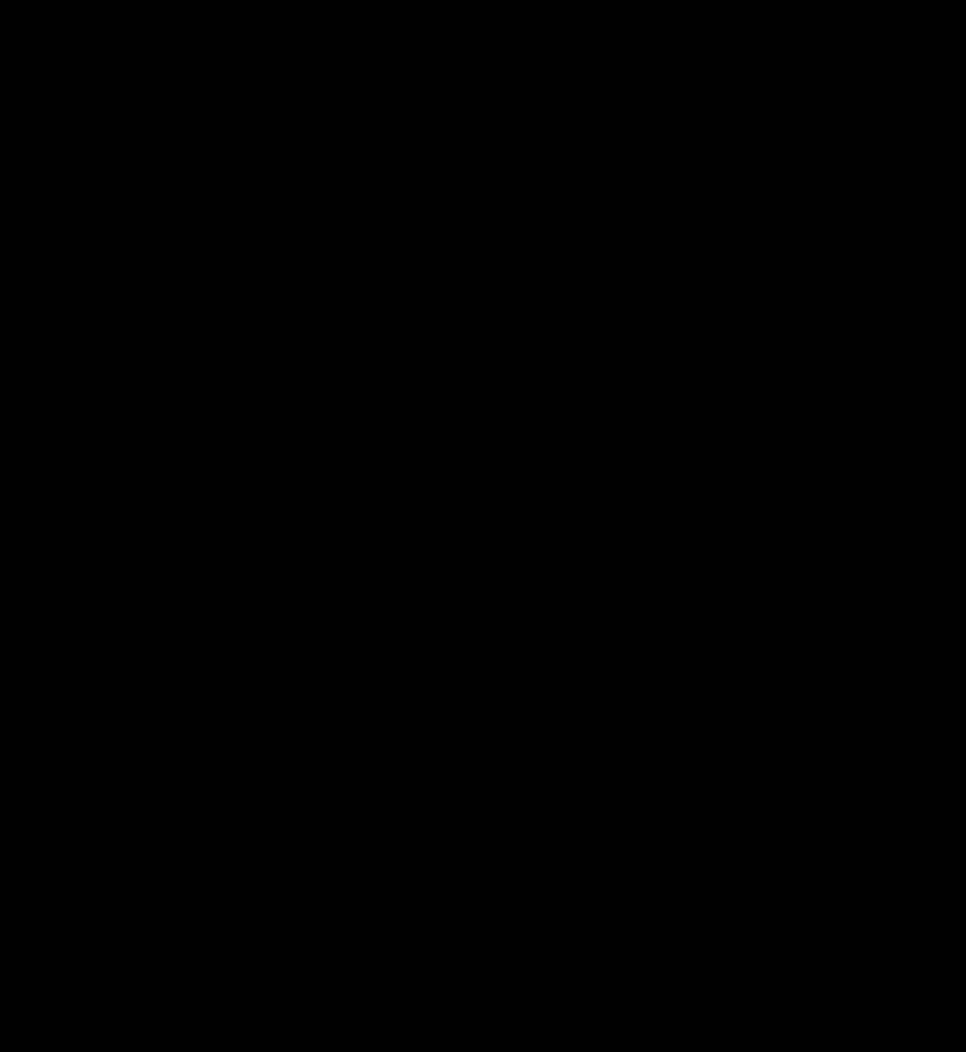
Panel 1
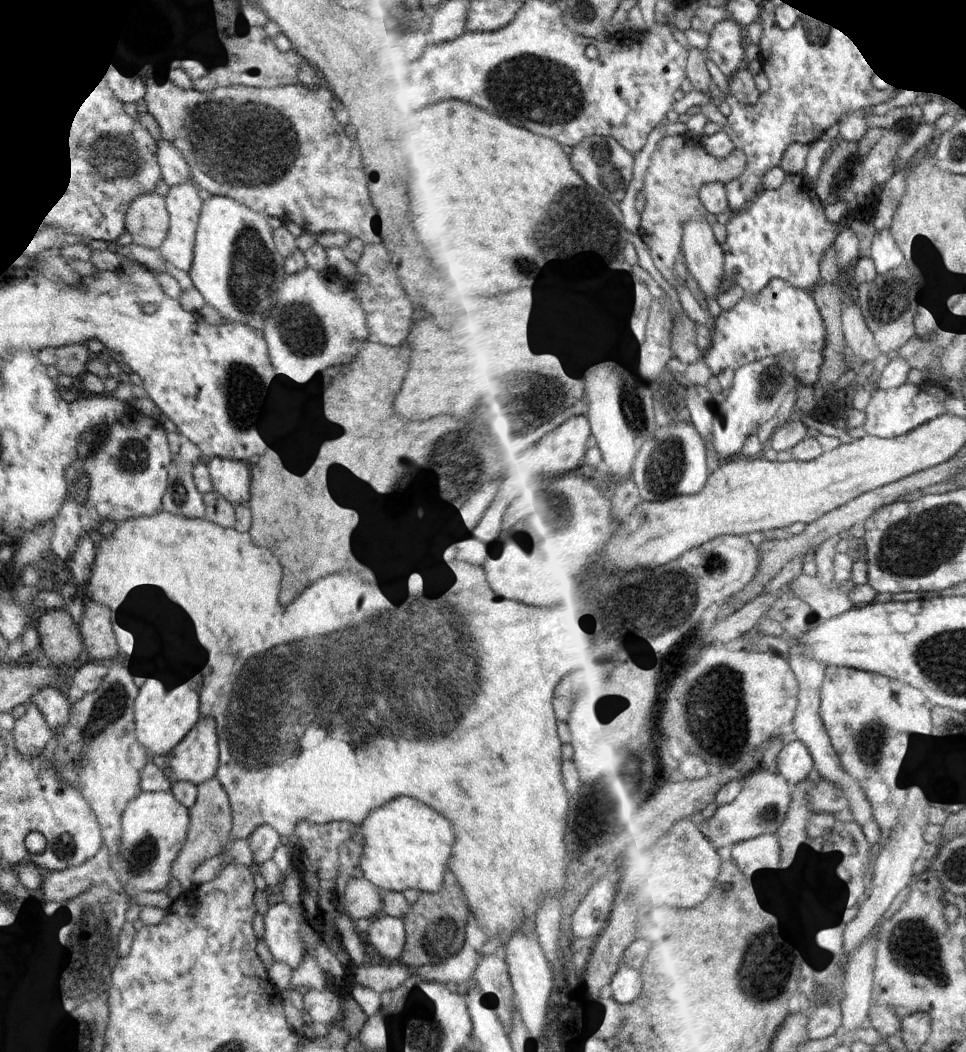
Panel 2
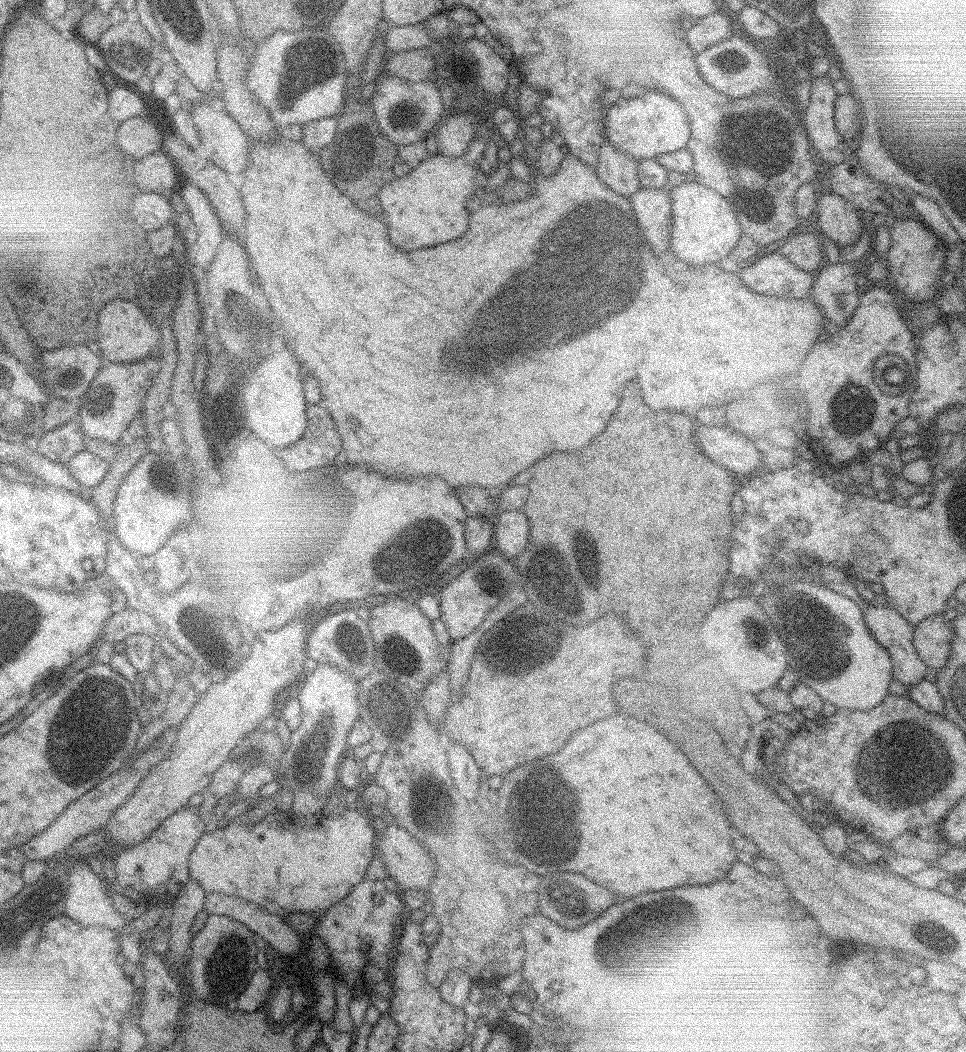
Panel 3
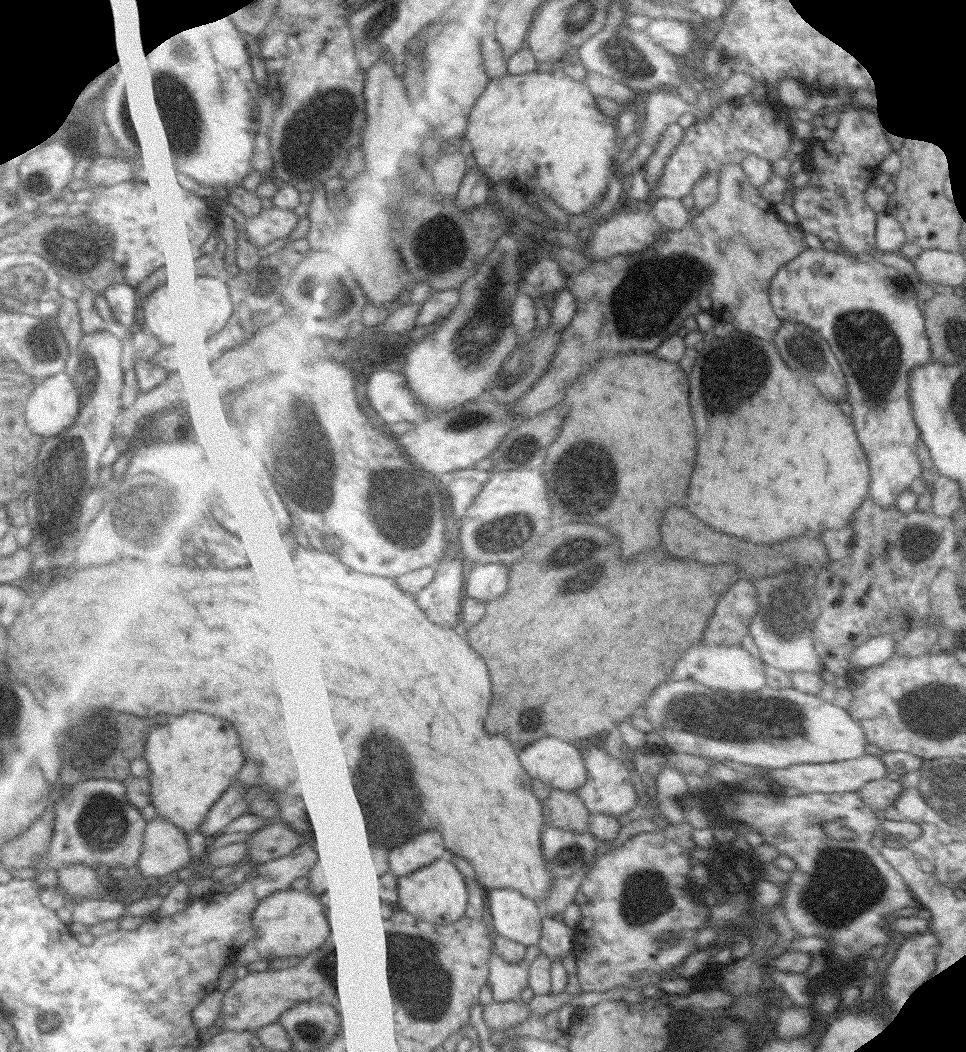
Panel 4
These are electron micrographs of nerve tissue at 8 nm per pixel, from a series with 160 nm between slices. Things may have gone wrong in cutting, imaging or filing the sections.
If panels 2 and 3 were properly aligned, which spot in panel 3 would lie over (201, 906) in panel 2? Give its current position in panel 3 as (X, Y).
(581, 66)

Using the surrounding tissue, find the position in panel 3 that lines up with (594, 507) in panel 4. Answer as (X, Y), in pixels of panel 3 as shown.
(540, 643)

